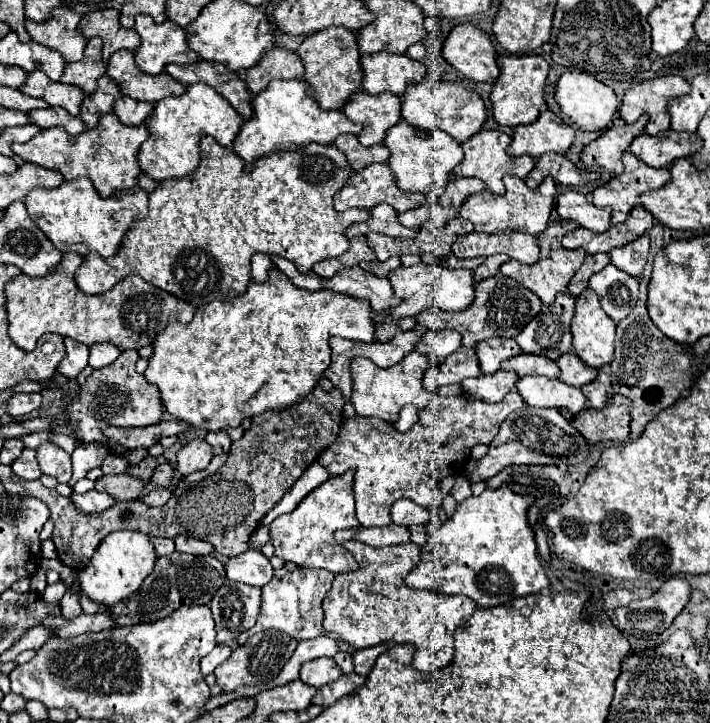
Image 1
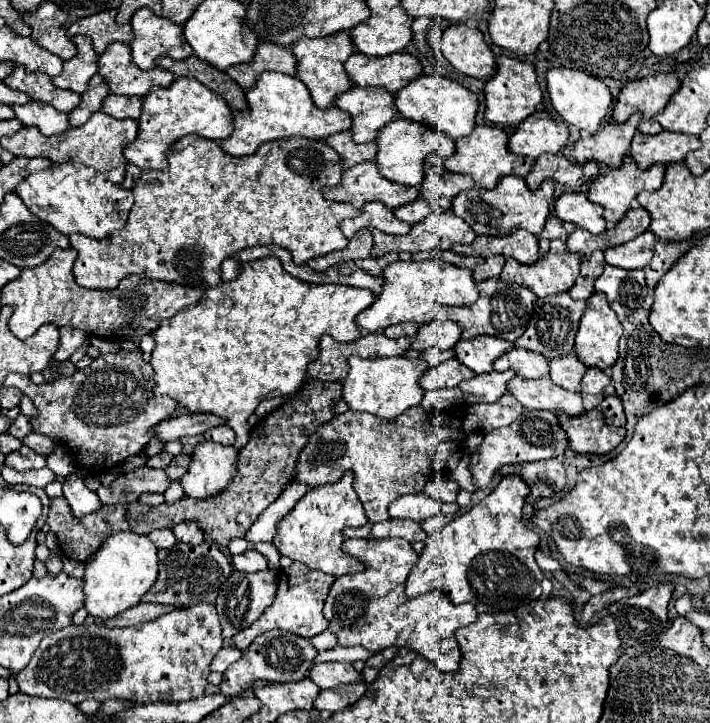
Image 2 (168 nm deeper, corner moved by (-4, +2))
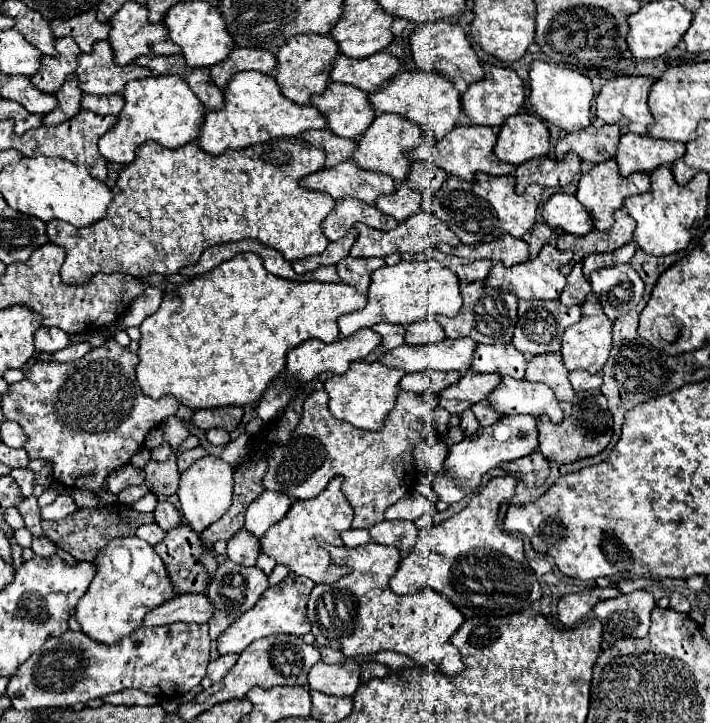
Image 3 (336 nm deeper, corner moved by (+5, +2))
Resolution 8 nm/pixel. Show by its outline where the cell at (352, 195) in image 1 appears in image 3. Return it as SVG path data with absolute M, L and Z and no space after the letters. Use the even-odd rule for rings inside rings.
M352 159L338 163L336 167L316 171L300 179L300 185L304 189L328 193L334 199L354 197L370 205L376 201L378 195L384 195L396 189L392 177L388 177L386 173L360 169L356 163L352 163Z

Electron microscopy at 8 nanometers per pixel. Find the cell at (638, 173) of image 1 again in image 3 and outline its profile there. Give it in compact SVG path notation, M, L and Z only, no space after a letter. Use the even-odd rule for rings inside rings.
M610 159L610 161L602 161L600 165L594 165L588 173L580 177L576 199L590 211L594 219L594 227L598 231L606 231L614 223L612 213L624 205L624 199L636 193L646 193L648 189L650 189L650 177L646 173L632 173L630 177L620 177L616 161Z

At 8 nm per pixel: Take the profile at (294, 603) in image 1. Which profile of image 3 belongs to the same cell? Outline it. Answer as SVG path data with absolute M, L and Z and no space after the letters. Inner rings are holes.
M288 575L282 583L270 587L264 591L262 599L244 615L240 615L220 637L218 637L218 653L242 653L252 641L268 637L268 635L278 635L278 633L290 633L290 635L306 635L310 633L310 621L306 617L306 601L310 591L314 589L314 583L308 577L298 577L298 575Z

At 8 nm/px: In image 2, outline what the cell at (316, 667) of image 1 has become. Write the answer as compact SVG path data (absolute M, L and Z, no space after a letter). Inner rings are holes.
M319 663L309 671L309 679L321 689L333 689L345 683L359 683L361 675L351 663Z

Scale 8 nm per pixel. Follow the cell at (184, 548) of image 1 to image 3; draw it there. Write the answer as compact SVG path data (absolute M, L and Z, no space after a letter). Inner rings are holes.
M158 497L158 505L154 509L154 521L164 529L164 531L170 531L172 527L180 525L180 513L178 509L164 497Z

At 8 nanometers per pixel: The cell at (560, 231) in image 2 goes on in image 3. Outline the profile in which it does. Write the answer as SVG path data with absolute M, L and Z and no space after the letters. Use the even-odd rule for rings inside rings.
M536 223L528 235L528 245L530 245L530 259L538 257L540 249L552 241L552 229L546 223Z

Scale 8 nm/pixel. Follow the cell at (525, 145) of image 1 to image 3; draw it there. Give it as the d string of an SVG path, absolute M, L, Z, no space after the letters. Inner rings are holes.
M518 113L506 119L500 127L494 155L510 165L520 165L530 159L544 157L550 149L550 133L544 121L534 115Z

